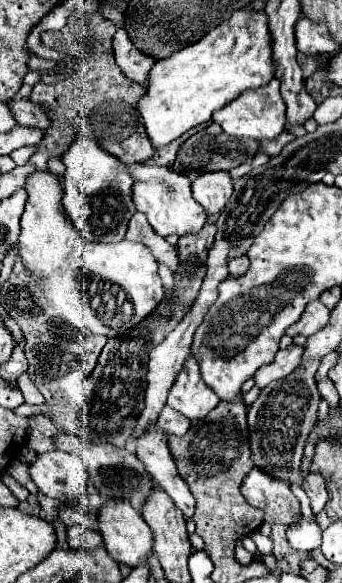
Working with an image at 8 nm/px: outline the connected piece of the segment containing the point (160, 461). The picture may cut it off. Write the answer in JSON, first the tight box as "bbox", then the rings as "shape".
{"bbox":[136,428,194,520],"shape":[[[150,428],[142,438],[136,440],[136,456],[150,470],[154,482],[174,500],[174,504],[182,510],[184,518],[190,520],[194,516],[194,496],[188,484],[180,478],[174,458],[166,446],[166,434],[162,430]]]}

